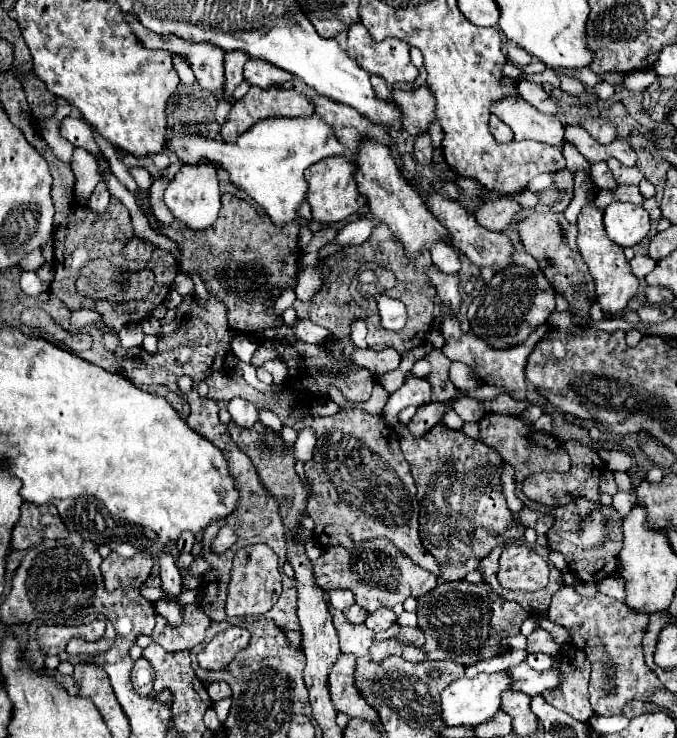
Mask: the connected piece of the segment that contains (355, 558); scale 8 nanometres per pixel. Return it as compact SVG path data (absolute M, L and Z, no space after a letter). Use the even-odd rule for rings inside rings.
M369 539L367 543L359 543L359 547L345 549L345 547L327 547L323 555L315 561L315 579L317 585L325 591L331 591L335 587L343 587L353 591L355 603L363 607L365 611L375 611L377 607L389 607L393 609L397 603L403 603L407 597L419 597L427 591L431 591L437 585L437 577L419 565L415 565L411 559L407 559L389 539Z

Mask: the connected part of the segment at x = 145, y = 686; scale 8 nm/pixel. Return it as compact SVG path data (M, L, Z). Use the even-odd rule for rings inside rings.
M139 657L133 665L133 671L131 671L131 683L133 683L133 689L139 693L139 695L149 695L153 693L153 679L155 679L155 671L153 667L147 663L147 659Z

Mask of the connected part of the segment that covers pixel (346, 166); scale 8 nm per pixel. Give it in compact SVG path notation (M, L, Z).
M349 157L339 159L323 159L323 163L315 163L305 171L305 181L309 183L307 201L311 205L313 221L321 225L333 225L345 221L349 215L357 213L359 207L365 205L365 197L359 195L355 179L353 179L353 161Z

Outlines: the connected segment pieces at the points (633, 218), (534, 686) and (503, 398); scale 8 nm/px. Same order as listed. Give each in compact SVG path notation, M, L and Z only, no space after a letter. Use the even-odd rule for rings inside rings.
M611 203L603 211L603 223L607 237L621 247L633 247L643 237L647 237L651 229L651 219L641 205L631 203Z
M521 661L517 667L509 669L511 677L513 677L513 689L527 693L531 697L543 695L545 691L549 691L551 687L557 687L561 683L561 673L555 669L549 671L535 671L527 665L527 661Z
M501 394L493 400L484 401L483 406L487 409L487 413L493 413L499 411L499 413L507 413L507 415L519 415L521 411L529 409L531 407L531 401L529 399L523 399L523 401L513 401L513 398L508 394Z

